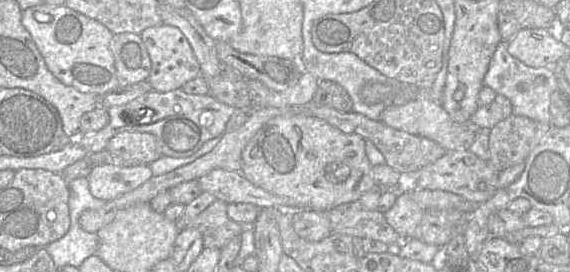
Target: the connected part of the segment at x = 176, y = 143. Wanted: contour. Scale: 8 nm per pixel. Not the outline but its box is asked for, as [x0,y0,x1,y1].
[72,88,237,158]

